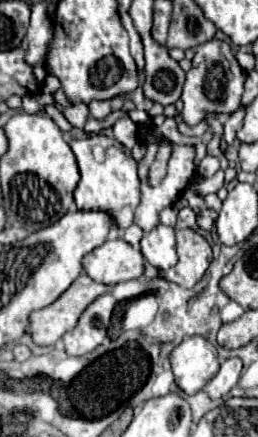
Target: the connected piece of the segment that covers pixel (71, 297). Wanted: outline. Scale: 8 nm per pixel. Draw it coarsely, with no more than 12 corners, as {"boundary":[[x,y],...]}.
{"boundary":[[80,275],[30,315],[32,341],[54,345],[110,289]]}

